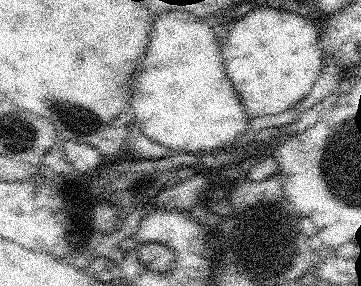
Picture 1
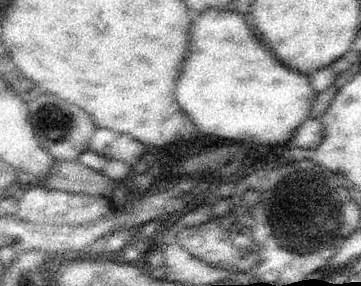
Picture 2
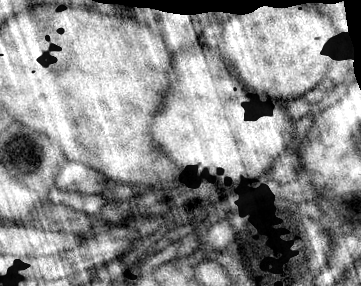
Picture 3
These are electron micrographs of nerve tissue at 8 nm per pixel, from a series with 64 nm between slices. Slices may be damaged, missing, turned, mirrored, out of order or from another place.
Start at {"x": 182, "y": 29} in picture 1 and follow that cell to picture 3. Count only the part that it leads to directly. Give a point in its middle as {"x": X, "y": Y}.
{"x": 213, "y": 126}

